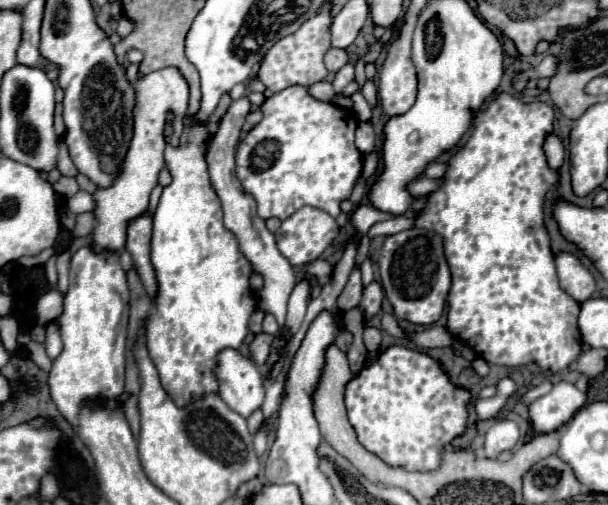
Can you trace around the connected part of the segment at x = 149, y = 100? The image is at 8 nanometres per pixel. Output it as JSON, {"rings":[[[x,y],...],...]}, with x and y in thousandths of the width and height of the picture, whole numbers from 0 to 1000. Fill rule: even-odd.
{"rings":[[[214,127],[207,135],[211,158],[220,166],[224,174],[224,218],[220,218],[220,273],[217,273],[217,289],[207,305],[197,352],[191,352],[191,360],[181,372],[171,376],[158,376],[155,380],[155,424],[161,432],[161,448],[155,451],[155,487],[164,491],[178,491],[178,495],[191,495],[197,499],[207,483],[204,471],[204,455],[211,444],[211,432],[224,432],[224,424],[234,424],[243,412],[243,388],[247,376],[257,368],[260,360],[260,341],[270,333],[270,246],[273,246],[273,222],[286,218],[289,238],[286,238],[286,277],[283,285],[293,281],[296,269],[296,234],[306,226],[309,214],[309,166],[303,162],[299,147],[289,135],[276,135],[276,139],[260,139],[250,143],[243,150],[237,150],[234,158],[224,158],[224,143],[227,131]]]}

